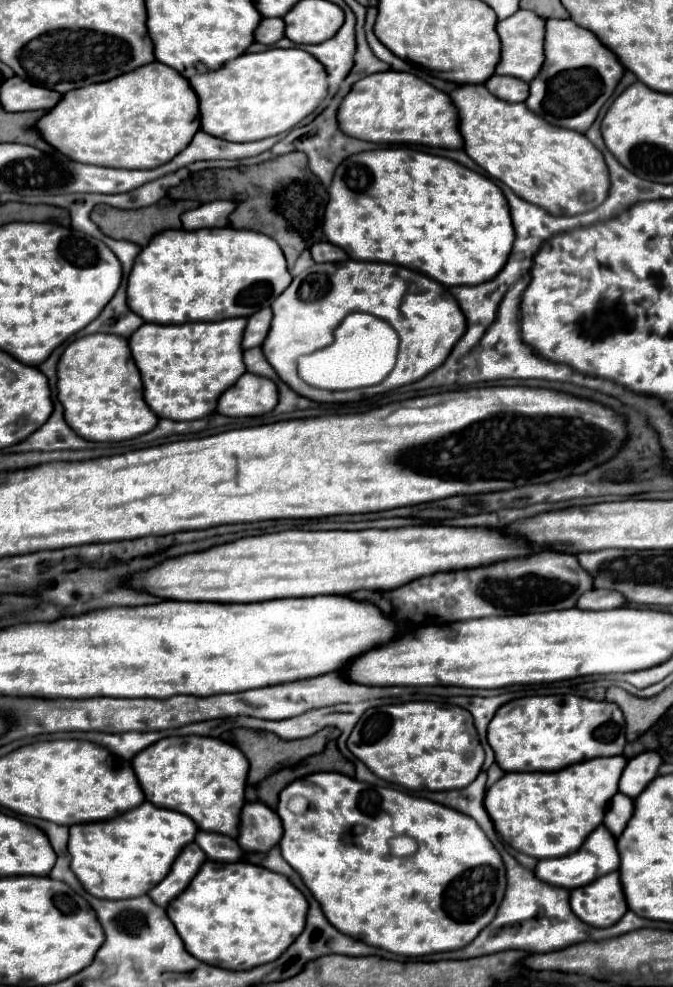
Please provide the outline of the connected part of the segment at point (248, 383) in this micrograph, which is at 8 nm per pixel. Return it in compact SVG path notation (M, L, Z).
M244 373L220 399L216 413L226 417L258 417L270 413L278 403L278 389L270 379Z

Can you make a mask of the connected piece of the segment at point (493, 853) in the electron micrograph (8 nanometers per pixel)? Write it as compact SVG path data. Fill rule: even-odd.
M312 773L306 775L302 779L296 779L294 783L290 783L282 793L280 793L280 803L276 813L280 815L282 823L284 823L284 835L278 843L282 857L286 859L286 863L300 873L304 885L310 889L310 893L314 895L314 899L320 903L326 919L342 933L372 945L372 947L380 947L386 949L390 953L396 955L404 955L404 957L422 957L422 955L430 955L430 953L440 953L440 951L454 951L454 949L462 949L466 947L494 917L496 917L496 909L504 897L504 889L506 889L506 869L502 863L500 853L494 849L494 845L488 841L486 833L478 827L478 823L474 823L474 819L470 819L468 815L462 815L450 807L444 807L440 803L432 803L432 801L424 801L418 797L412 797L408 793L402 793L398 789L392 787L374 787L368 783L362 783L358 779L346 777L342 773ZM352 823L360 823L364 827L364 833L360 835L360 839L354 839L354 843L344 843L342 841L342 833L352 825ZM398 835L408 835L418 843L418 851L410 857L396 857L390 853L390 845L388 841L392 837Z

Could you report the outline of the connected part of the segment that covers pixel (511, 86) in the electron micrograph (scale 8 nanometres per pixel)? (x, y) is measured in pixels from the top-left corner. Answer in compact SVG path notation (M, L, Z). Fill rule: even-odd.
M492 75L486 81L486 87L492 95L506 99L510 103L518 103L518 101L526 101L528 97L528 83L516 77L506 77L506 75Z

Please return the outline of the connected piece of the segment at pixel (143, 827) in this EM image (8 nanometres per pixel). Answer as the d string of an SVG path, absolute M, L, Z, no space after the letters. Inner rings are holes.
M144 801L142 805L134 807L132 811L126 811L114 819L98 821L98 823L80 823L70 827L70 839L68 839L68 853L72 857L70 867L80 879L82 887L98 897L98 899L130 899L140 897L148 893L152 887L156 887L170 871L174 859L178 853L194 841L198 833L198 827L188 819L188 815L182 815L178 811L154 807L152 803Z

